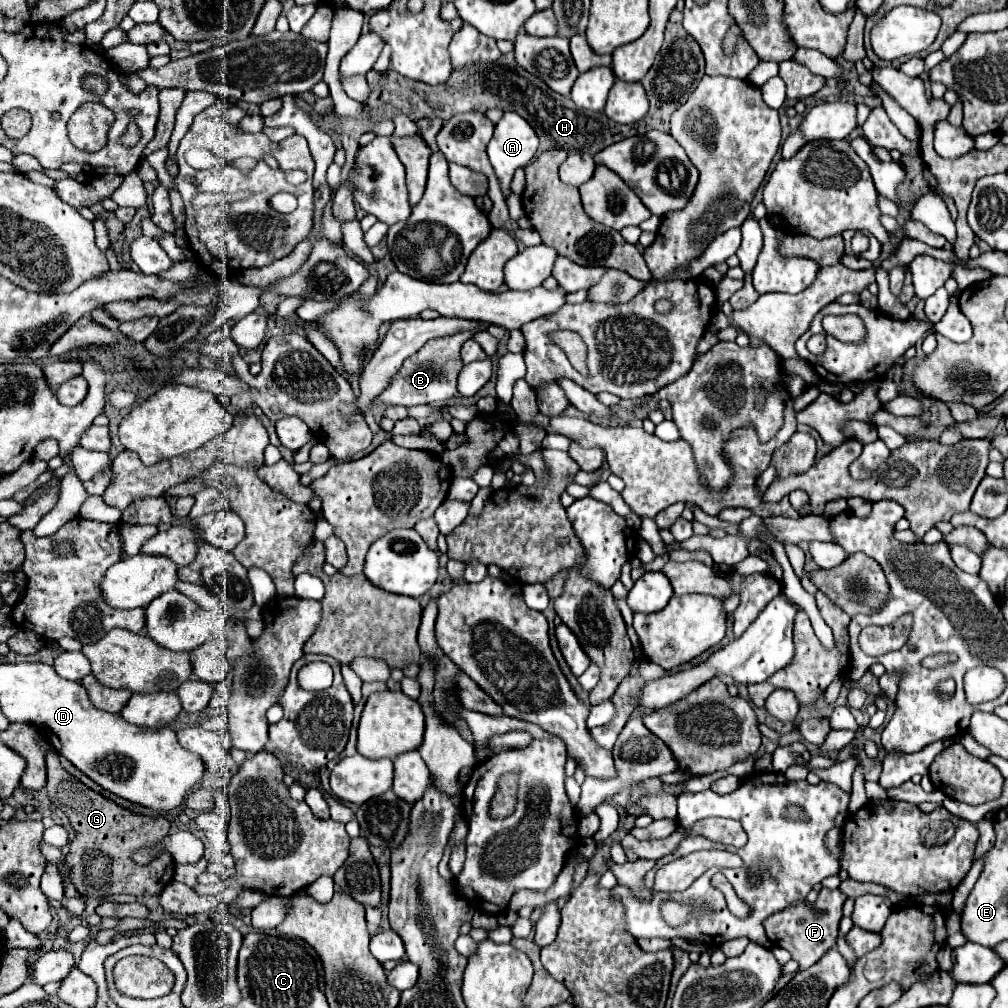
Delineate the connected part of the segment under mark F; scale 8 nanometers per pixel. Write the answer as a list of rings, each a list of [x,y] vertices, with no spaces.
[[[822,888],[818,894],[818,900],[814,904],[800,900],[796,904],[790,904],[788,908],[776,912],[774,916],[770,916],[764,924],[766,934],[768,934],[770,942],[778,944],[780,948],[784,948],[792,954],[792,960],[796,960],[800,964],[800,970],[806,970],[806,968],[814,966],[826,952],[836,948],[844,900],[846,900],[846,896],[840,890]]]

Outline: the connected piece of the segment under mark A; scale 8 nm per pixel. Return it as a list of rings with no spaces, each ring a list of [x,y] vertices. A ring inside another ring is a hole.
[[[504,112],[488,144],[488,158],[500,178],[504,196],[510,194],[510,180],[516,168],[524,168],[534,158],[536,150],[538,140],[532,126],[516,112]]]

